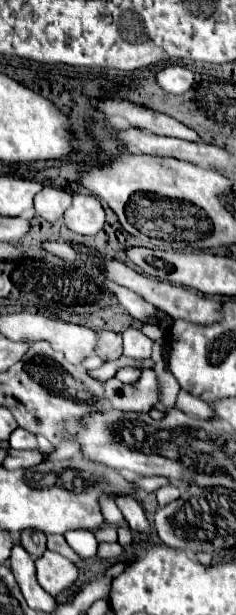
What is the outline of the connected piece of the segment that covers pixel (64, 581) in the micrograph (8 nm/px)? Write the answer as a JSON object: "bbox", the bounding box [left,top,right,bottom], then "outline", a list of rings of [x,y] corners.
{"bbox":[35,550,79,598],"outline":[[[47,550],[41,558],[35,560],[35,566],[37,566],[37,580],[41,588],[47,590],[47,594],[51,594],[53,598],[69,590],[79,578],[77,566],[67,558],[59,556],[57,552]]]}

